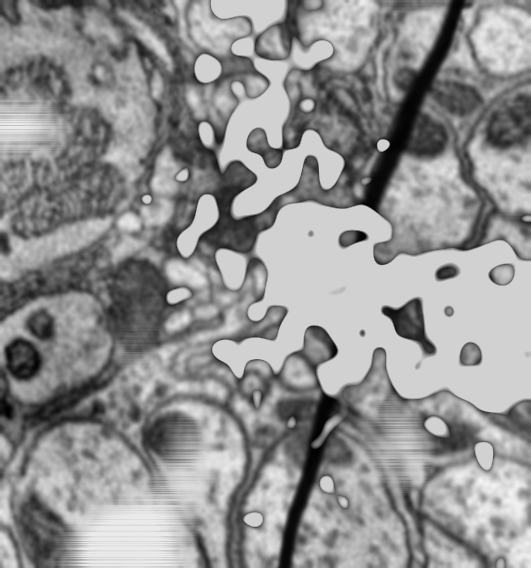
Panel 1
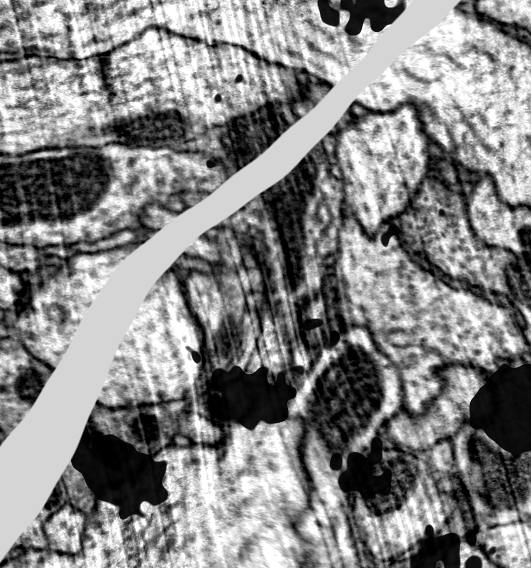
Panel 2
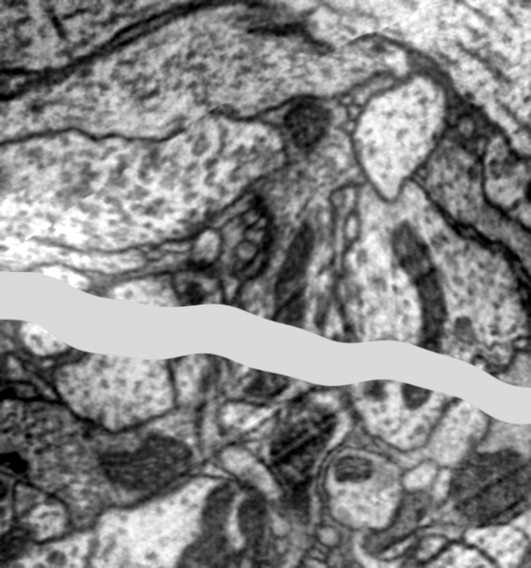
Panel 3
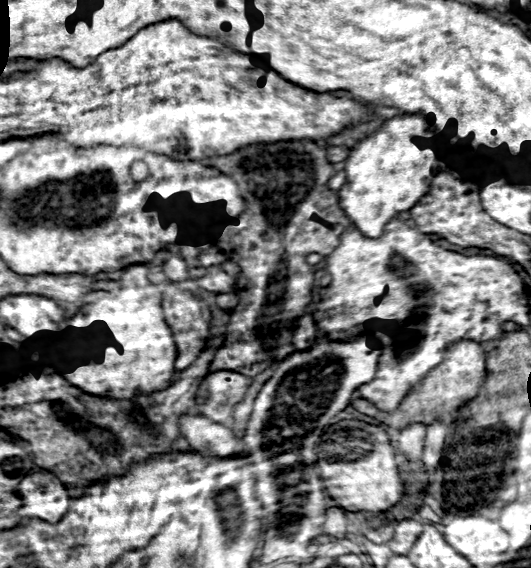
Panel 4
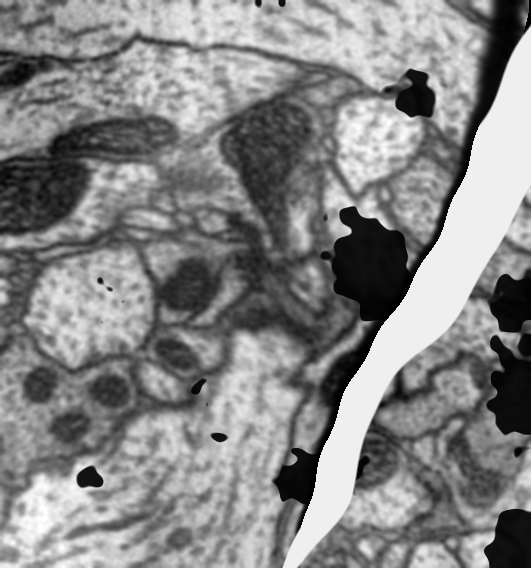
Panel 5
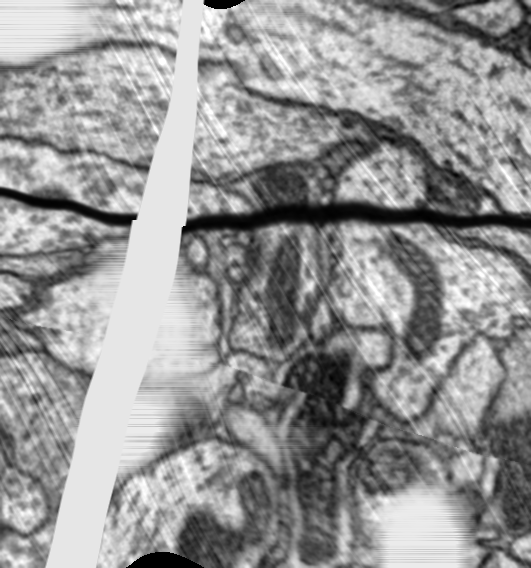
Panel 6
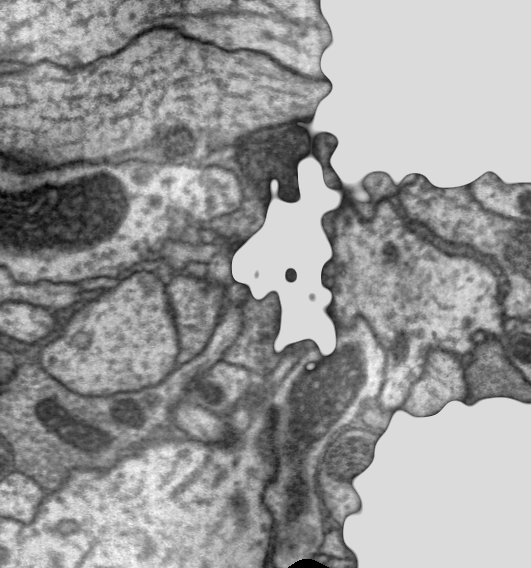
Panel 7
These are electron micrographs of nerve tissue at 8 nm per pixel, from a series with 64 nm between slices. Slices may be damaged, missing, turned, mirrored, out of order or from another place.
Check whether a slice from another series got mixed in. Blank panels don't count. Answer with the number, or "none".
1

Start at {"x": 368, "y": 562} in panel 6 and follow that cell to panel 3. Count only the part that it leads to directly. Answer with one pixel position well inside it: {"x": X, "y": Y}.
{"x": 329, "y": 536}

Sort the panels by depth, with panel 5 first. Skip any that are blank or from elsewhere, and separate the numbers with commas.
5, 2, 7, 4, 6, 3

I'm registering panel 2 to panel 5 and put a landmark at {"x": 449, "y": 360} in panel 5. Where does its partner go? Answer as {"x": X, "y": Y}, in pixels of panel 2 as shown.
{"x": 447, "y": 357}

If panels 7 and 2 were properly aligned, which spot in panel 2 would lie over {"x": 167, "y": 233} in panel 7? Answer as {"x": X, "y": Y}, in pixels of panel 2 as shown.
{"x": 154, "y": 205}

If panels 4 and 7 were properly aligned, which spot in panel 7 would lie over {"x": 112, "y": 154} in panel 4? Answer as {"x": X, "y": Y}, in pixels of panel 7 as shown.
{"x": 114, "y": 160}

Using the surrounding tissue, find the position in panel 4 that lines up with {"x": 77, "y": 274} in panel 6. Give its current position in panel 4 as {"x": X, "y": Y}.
{"x": 111, "y": 301}

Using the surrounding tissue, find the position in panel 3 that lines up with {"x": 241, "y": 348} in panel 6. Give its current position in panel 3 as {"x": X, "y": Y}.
{"x": 231, "y": 392}

